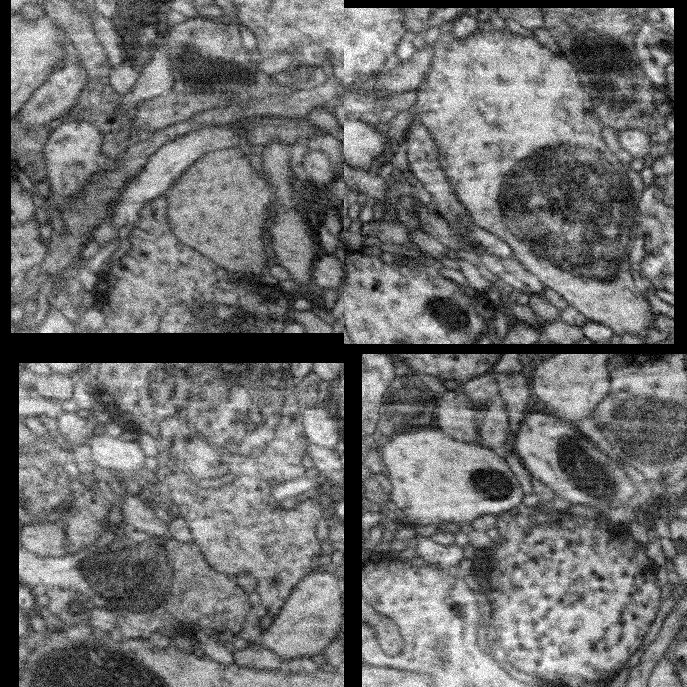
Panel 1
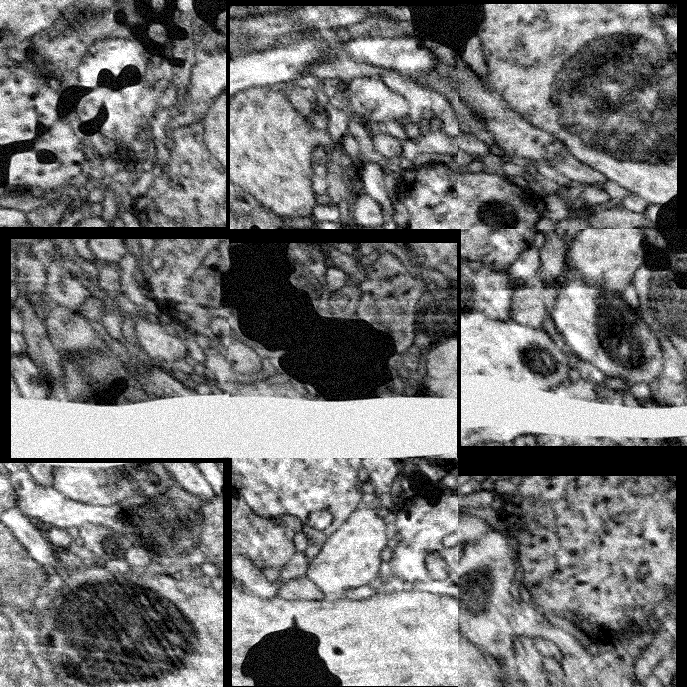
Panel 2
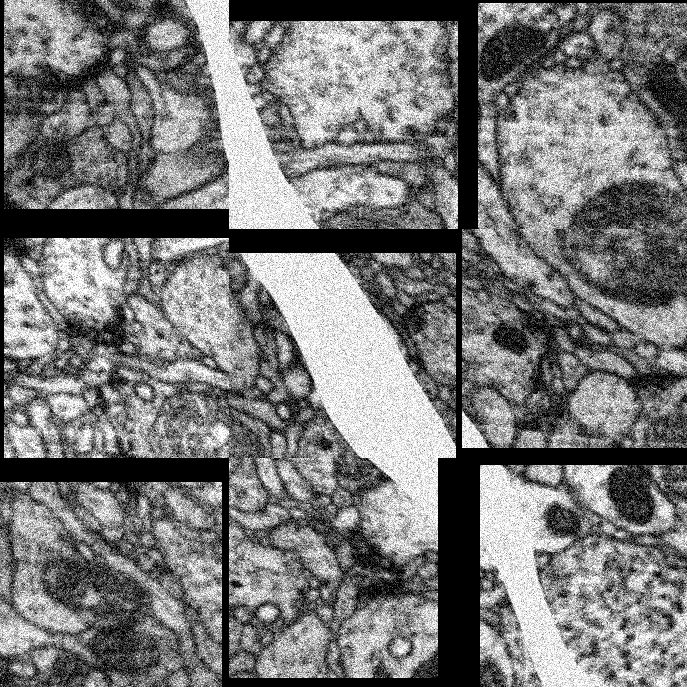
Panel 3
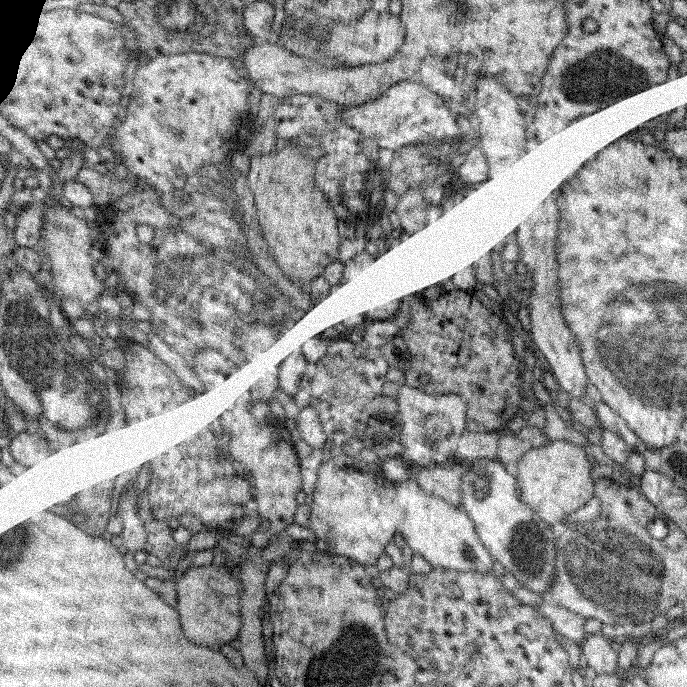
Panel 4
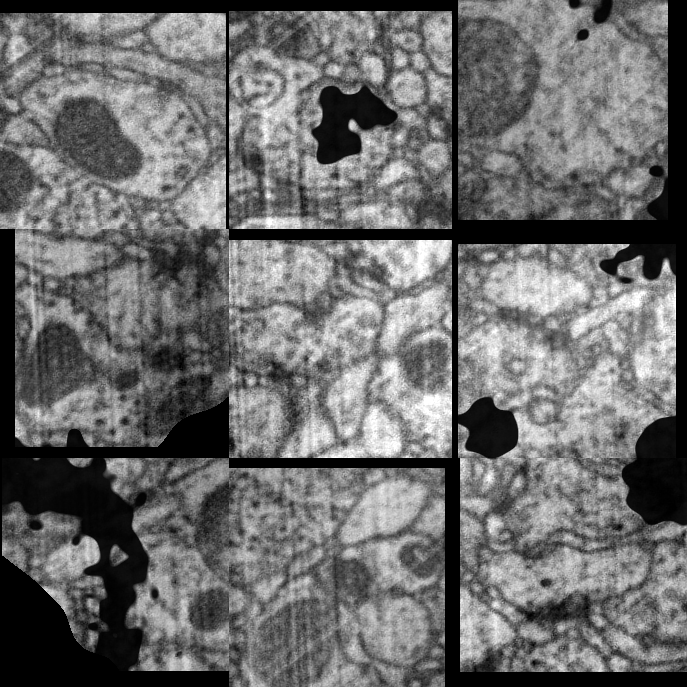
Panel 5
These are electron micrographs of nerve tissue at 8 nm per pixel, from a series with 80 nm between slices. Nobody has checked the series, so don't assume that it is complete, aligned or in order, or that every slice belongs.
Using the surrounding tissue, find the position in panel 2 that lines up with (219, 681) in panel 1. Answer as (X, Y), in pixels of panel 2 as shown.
(267, 621)

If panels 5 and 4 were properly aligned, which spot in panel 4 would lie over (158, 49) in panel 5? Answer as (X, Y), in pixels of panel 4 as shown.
(237, 640)

